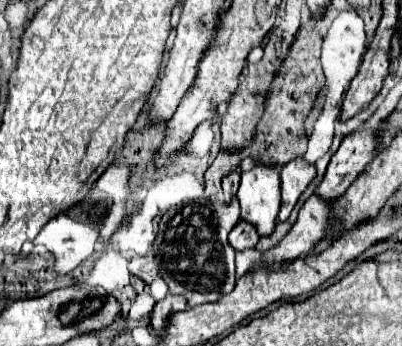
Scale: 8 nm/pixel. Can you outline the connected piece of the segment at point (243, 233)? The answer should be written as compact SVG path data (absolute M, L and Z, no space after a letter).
M238 221L236 225L234 225L234 229L230 231L230 237L228 237L228 241L230 241L230 245L236 249L236 251L242 251L242 249L252 249L254 245L256 245L256 241L258 241L258 231L254 229L254 225L250 225L248 221Z

